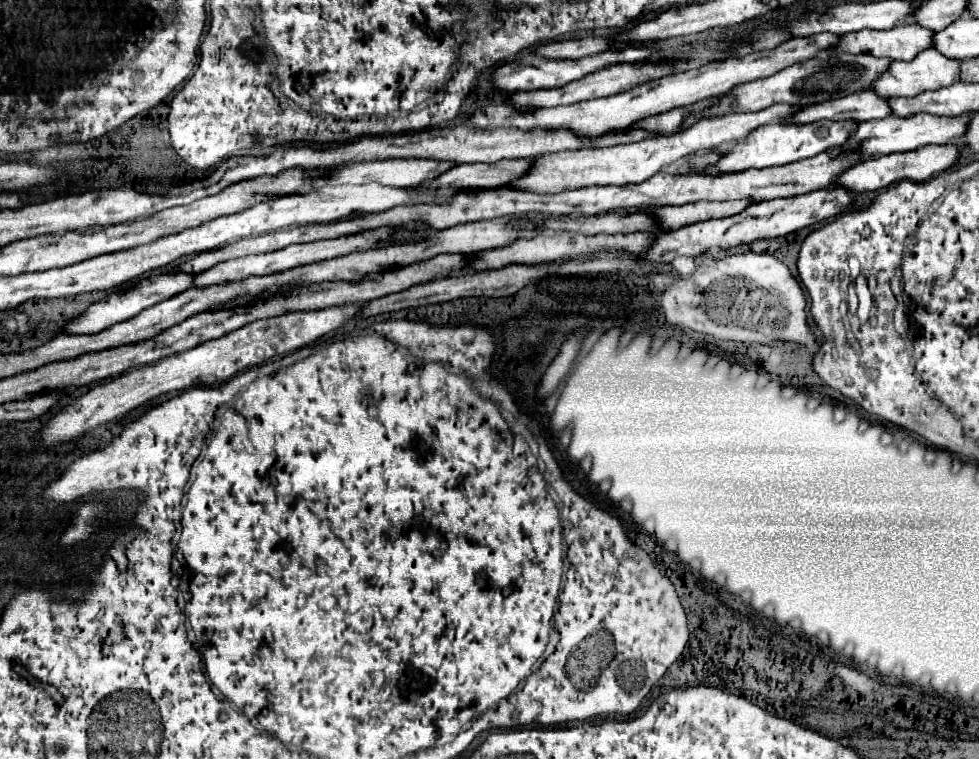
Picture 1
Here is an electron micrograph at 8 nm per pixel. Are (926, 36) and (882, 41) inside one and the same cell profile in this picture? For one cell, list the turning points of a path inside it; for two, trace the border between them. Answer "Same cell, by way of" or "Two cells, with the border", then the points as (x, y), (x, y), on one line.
Same cell, by way of (901, 35)

